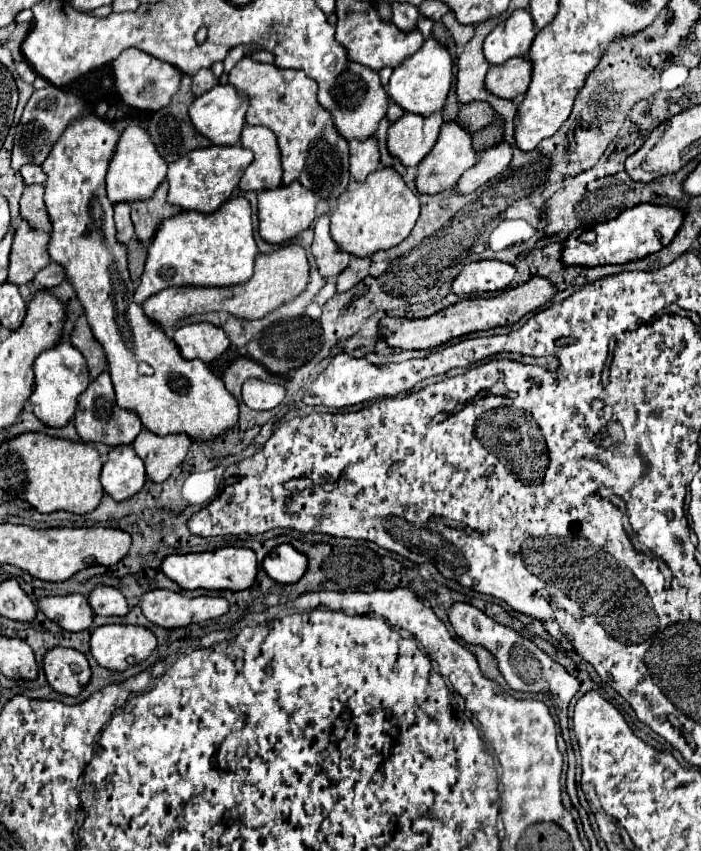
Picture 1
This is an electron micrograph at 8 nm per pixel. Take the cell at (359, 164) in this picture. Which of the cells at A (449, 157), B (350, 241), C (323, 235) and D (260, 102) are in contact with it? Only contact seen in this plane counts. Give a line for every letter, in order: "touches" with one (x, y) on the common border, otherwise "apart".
A: apart
B: touches (365, 177)
C: apart
D: touches (348, 160)

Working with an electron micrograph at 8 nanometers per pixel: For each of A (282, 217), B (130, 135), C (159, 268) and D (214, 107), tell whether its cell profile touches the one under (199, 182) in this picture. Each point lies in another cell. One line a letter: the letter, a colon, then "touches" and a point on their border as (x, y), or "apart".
A: apart
B: touches (166, 171)
C: touches (207, 212)
D: touches (224, 144)

